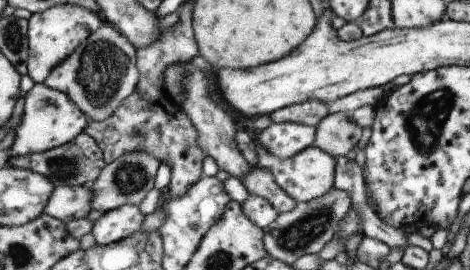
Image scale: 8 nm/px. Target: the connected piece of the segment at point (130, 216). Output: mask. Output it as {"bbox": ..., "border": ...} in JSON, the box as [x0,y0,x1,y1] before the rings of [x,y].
{"bbox":[92,204,145,246],"border":[[[127,204],[105,212],[94,223],[92,231],[99,244],[109,246],[139,232],[145,221],[138,205]]]}

